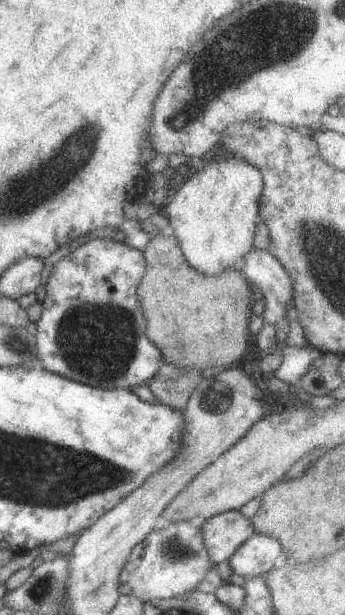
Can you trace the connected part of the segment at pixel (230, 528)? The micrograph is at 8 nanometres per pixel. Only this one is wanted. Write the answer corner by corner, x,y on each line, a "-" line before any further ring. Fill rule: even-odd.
238,509
217,513
200,526
200,537
208,559
216,566
227,559
254,533
252,521

